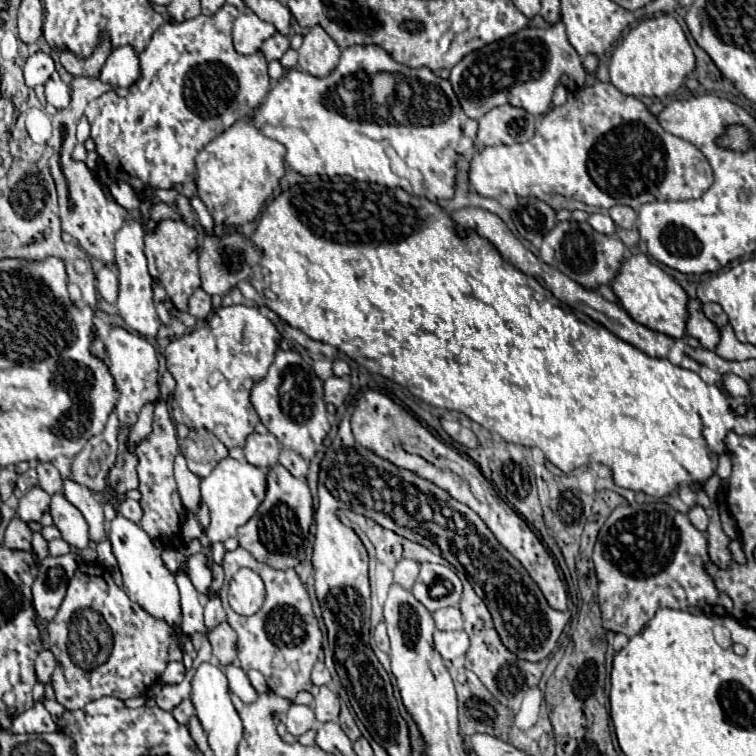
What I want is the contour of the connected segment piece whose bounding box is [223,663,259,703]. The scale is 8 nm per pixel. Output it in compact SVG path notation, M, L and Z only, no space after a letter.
M233 663L231 665L225 665L223 667L223 673L229 679L231 693L235 693L237 697L241 697L245 703L253 703L259 697L257 691L251 687L251 683L247 679L247 673L239 665L233 665Z

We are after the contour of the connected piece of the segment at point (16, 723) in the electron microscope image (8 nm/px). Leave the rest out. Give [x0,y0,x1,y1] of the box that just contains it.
[11,703,57,733]

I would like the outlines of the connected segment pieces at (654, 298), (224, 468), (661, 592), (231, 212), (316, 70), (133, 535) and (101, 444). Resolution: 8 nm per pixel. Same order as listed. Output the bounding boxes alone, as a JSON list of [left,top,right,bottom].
[[611,253,687,339],[201,457,265,551],[593,503,733,637],[195,121,285,227],[297,25,341,77],[109,515,181,627],[71,411,119,491]]

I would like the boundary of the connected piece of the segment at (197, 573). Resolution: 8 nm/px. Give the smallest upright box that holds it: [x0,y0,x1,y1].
[187,553,211,595]

